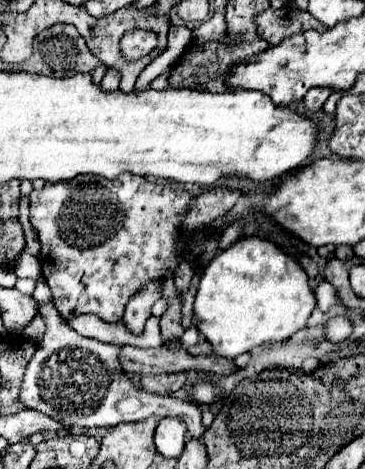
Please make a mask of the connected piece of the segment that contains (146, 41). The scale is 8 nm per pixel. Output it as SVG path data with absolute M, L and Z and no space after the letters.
M133 29L121 37L121 47L131 47L131 55L139 55L141 59L157 47L157 35L153 31Z

